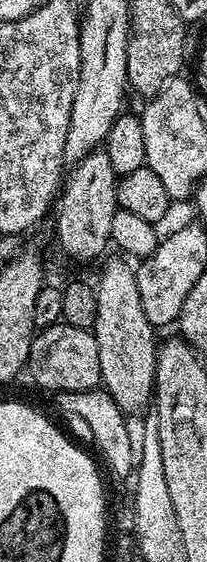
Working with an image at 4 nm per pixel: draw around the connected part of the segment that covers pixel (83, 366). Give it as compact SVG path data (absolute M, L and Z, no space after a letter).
M60 323L38 330L31 338L31 356L26 368L31 369L31 377L43 389L51 389L52 394L80 393L96 388L102 382L101 359L97 339L91 329L82 329Z

